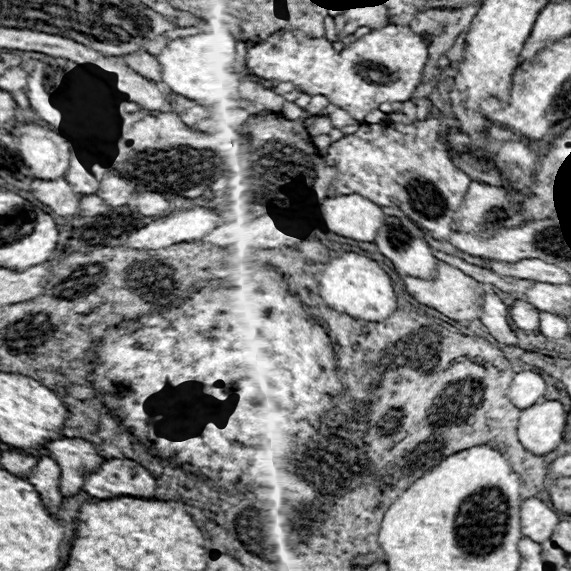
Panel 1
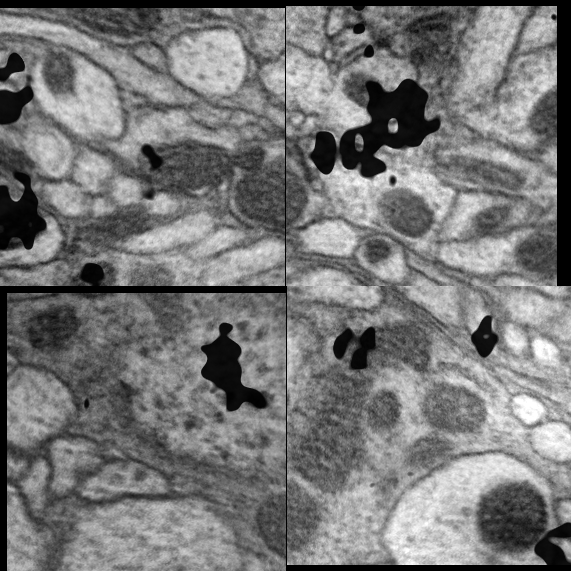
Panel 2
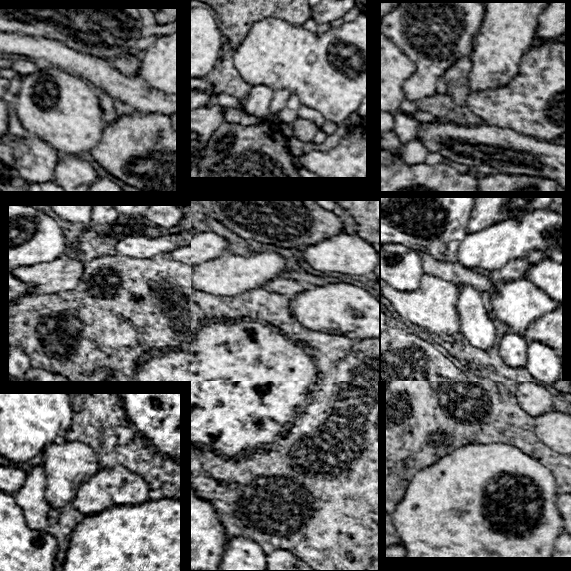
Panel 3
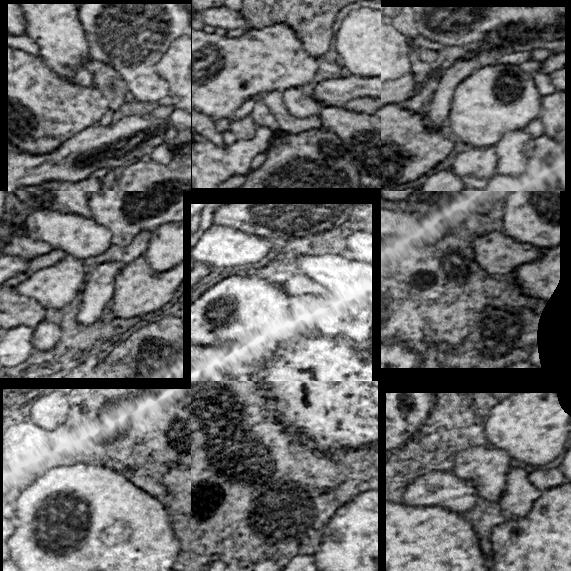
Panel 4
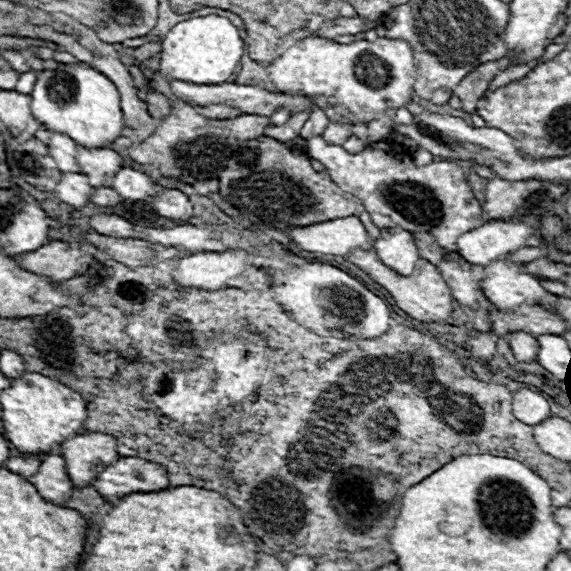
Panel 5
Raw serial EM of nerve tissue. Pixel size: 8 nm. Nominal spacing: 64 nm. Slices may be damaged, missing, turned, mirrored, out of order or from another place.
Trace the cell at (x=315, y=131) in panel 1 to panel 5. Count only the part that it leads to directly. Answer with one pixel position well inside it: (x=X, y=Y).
(x=337, y=134)

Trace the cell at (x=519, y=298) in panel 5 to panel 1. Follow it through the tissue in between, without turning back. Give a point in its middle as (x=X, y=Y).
(x=556, y=299)

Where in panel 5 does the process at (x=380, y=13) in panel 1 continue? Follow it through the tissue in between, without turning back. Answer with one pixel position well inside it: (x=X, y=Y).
(x=332, y=30)

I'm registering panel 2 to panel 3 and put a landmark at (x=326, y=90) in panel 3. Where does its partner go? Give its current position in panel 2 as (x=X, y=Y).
(x=340, y=114)

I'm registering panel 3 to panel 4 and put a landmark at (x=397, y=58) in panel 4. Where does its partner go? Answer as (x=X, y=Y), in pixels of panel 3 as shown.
(x=155, y=68)

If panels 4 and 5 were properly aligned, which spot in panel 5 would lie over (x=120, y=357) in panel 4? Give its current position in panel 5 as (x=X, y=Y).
(x=449, y=364)

